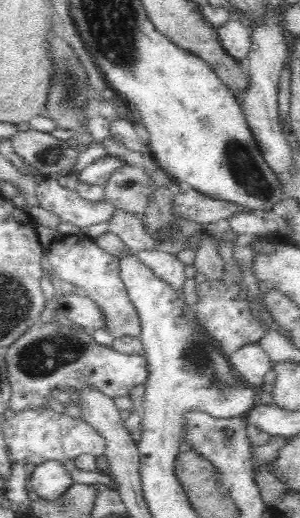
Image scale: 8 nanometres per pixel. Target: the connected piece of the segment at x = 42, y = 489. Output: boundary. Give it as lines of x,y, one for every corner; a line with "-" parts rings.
59,461
44,462
35,466
33,472
29,472
28,484
39,498
53,501
59,499
67,489
71,488
73,481
70,473

